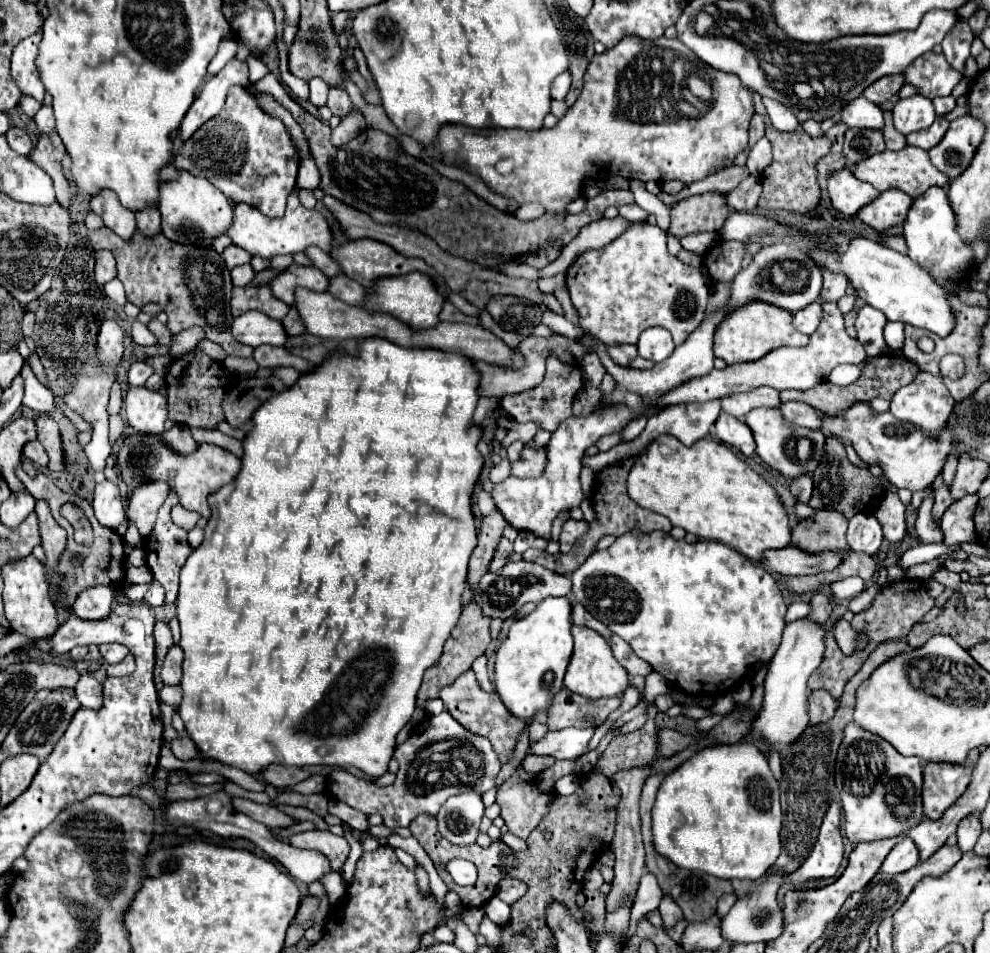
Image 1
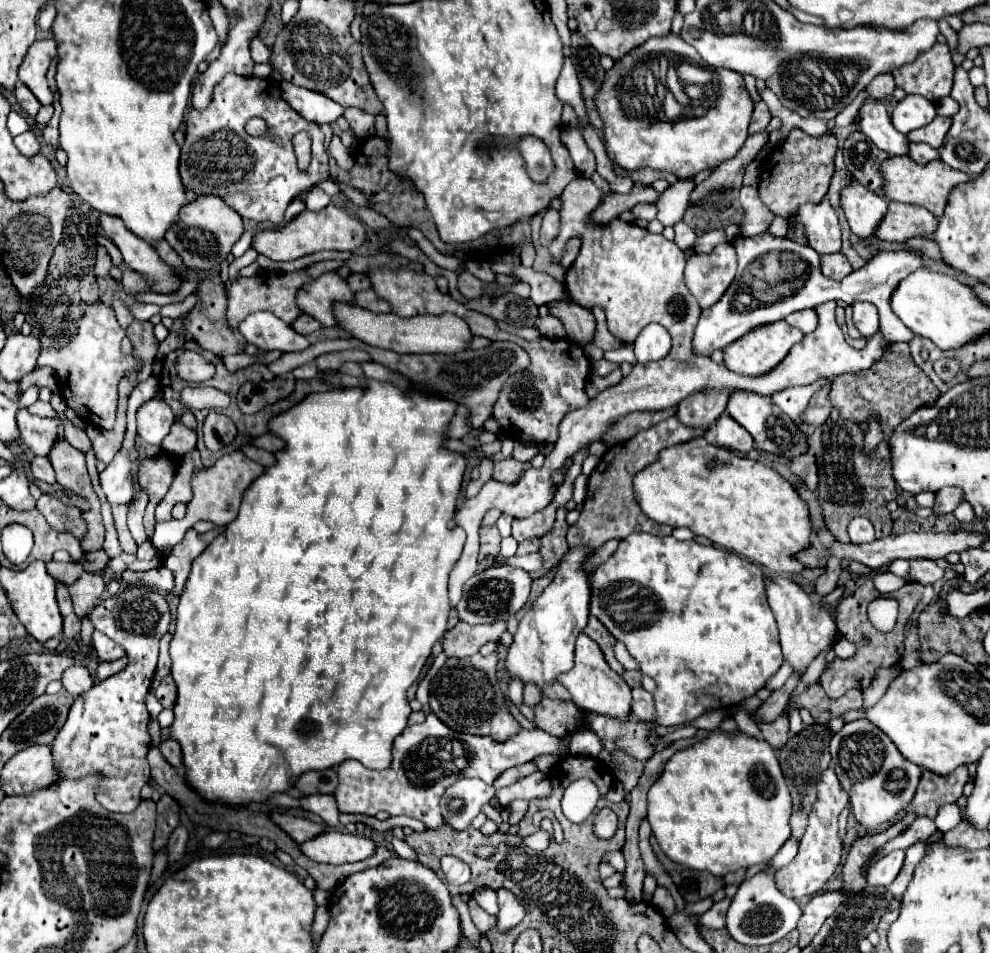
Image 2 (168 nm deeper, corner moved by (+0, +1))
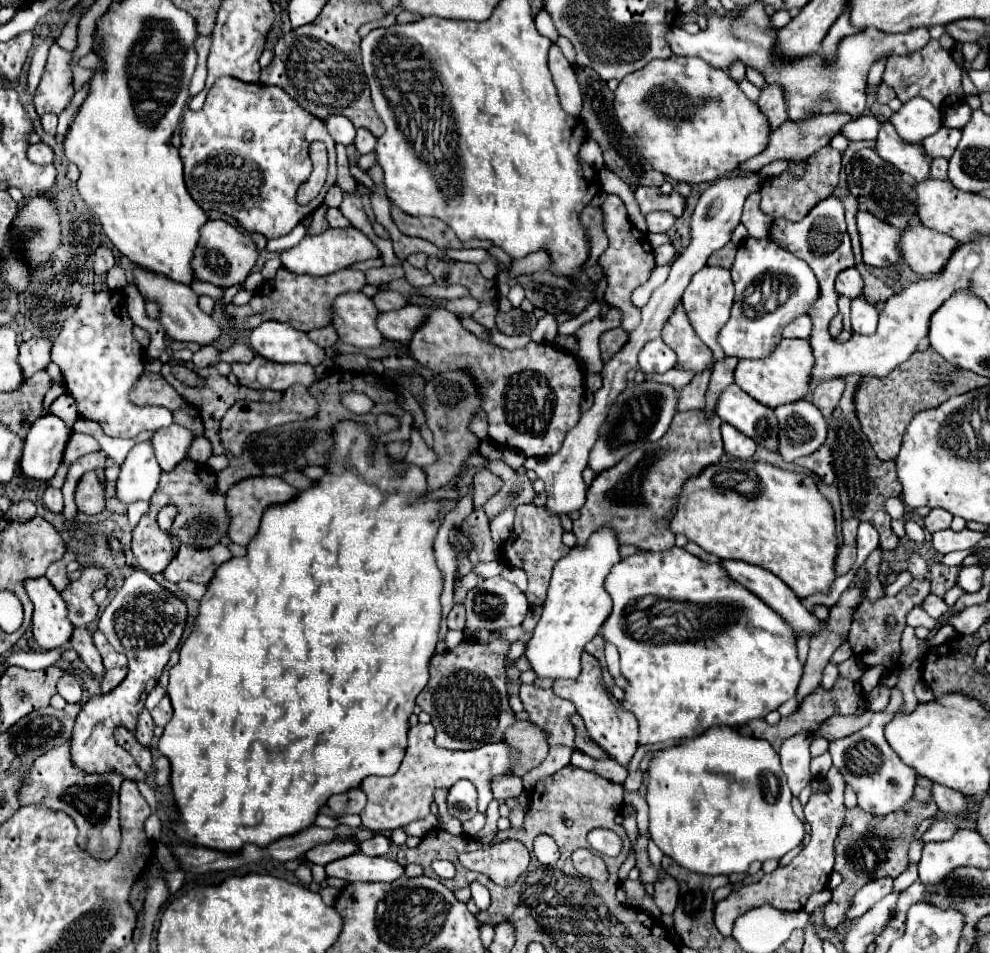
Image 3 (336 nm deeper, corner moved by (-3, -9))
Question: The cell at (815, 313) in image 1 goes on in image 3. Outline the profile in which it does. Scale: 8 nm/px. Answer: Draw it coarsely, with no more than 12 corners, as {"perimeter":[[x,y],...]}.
{"perimeter":[[808,315],[784,327],[786,339],[808,339],[812,331]]}

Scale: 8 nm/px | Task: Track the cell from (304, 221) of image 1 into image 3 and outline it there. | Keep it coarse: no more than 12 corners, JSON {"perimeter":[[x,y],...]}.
{"perimeter":[[360,229],[306,235],[284,251],[290,271],[330,275],[380,257]]}

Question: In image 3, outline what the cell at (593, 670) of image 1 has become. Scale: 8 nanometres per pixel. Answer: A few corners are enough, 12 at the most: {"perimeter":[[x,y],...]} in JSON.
{"perimeter":[[582,655],[574,681],[554,693],[576,705],[588,737],[628,767],[636,719],[616,701],[600,663]]}

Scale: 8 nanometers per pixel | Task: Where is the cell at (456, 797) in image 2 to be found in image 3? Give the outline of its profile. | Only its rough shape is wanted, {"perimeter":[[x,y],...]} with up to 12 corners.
{"perimeter":[[458,781],[448,811],[462,823],[476,815],[476,787]]}

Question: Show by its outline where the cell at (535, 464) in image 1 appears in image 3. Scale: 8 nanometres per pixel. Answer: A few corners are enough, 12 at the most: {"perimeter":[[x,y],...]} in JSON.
{"perimeter":[[488,469],[472,479],[474,507],[482,507],[498,489],[500,481]]}

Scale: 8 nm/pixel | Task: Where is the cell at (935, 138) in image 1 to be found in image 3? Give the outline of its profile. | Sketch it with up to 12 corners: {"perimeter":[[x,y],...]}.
{"perimeter":[[940,127],[922,141],[930,157],[950,159],[962,137],[960,129]]}

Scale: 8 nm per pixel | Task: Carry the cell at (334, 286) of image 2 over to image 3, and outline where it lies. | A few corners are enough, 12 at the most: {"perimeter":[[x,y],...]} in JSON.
{"perimeter":[[364,293],[334,301],[342,343],[378,347],[380,311]]}

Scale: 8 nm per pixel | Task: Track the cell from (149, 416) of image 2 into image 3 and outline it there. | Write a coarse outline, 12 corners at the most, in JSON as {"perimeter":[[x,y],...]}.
{"perimeter":[[178,423],[160,429],[152,445],[162,471],[184,461],[192,431]]}

